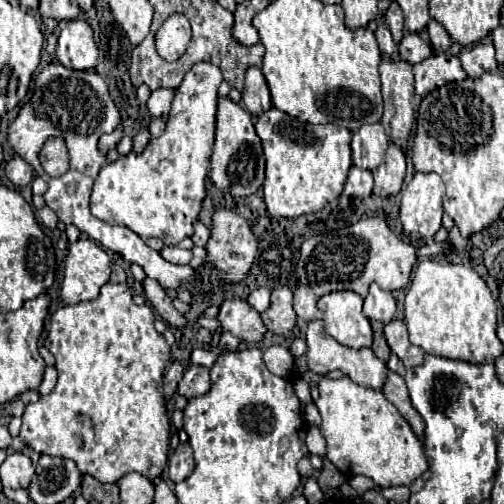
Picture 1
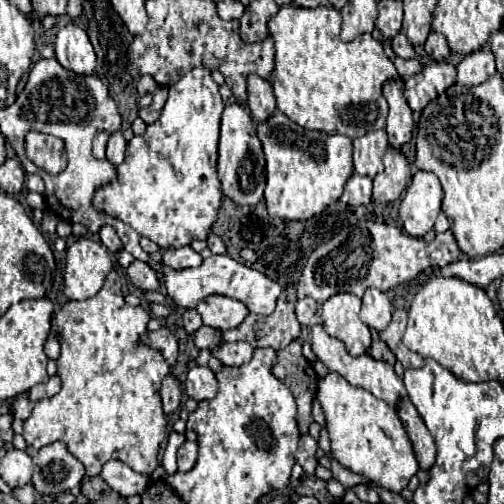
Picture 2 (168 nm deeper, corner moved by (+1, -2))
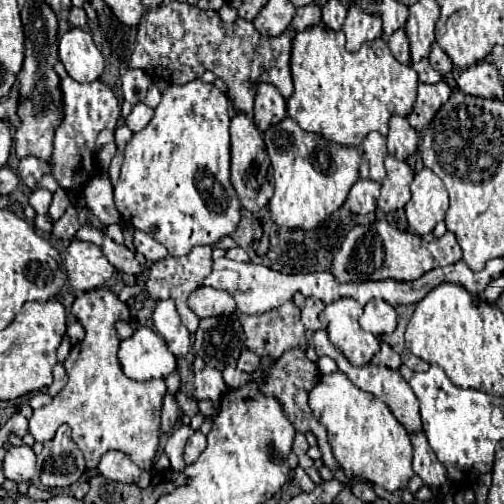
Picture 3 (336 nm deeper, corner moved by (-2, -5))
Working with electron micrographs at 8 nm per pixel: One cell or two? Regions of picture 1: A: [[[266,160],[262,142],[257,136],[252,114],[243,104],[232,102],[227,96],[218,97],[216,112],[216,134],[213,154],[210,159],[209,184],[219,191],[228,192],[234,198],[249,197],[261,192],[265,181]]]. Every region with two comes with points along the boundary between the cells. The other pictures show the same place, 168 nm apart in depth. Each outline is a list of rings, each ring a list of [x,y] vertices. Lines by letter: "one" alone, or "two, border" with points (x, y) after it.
A: one

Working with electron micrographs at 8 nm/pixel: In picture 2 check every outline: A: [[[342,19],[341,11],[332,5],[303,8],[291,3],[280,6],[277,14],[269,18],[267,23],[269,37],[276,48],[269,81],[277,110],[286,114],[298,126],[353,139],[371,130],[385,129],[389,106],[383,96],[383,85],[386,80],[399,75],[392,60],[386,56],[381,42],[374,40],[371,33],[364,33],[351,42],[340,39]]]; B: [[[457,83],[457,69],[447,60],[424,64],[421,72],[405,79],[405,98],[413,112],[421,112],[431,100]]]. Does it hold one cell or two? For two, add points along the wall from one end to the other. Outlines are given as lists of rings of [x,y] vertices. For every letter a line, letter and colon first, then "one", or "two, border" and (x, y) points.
A: one
B: one

